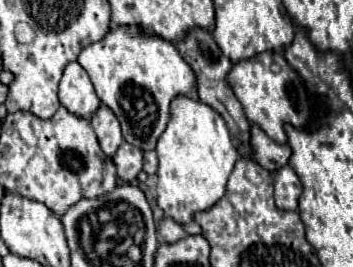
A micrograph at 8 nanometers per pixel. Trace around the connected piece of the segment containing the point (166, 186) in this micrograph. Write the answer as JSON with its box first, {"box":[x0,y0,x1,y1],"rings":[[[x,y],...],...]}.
{"box":[157,96,239,222],"rings":[[[175,96],[171,100],[171,120],[167,122],[167,128],[157,140],[157,158],[159,158],[159,168],[157,168],[157,202],[163,208],[165,216],[171,216],[175,222],[191,222],[193,212],[201,212],[211,208],[223,194],[227,186],[227,178],[239,158],[239,152],[235,148],[235,142],[231,140],[229,128],[219,112],[215,112],[211,106],[203,104],[201,100],[189,98],[189,96]]]}

